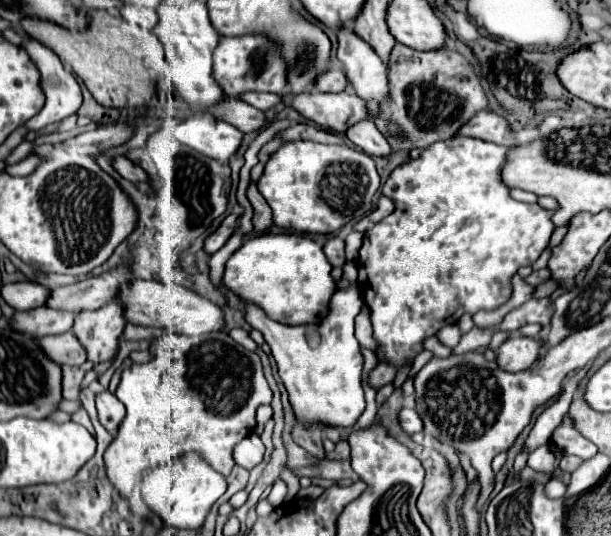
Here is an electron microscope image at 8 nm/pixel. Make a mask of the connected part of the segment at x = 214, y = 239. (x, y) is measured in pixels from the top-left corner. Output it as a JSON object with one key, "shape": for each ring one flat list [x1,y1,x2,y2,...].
{"shape":[[236,213,226,215,224,221,220,223,220,227,218,227,210,237,206,237,206,241,204,241,204,251,206,251,208,255,216,253,216,251,230,239,230,235,232,235,232,227,234,227,236,219,238,219]]}

